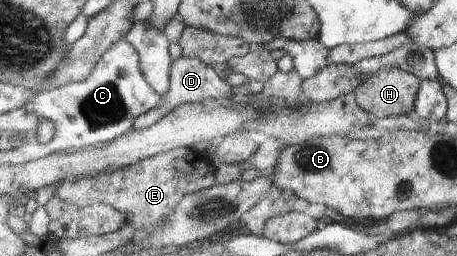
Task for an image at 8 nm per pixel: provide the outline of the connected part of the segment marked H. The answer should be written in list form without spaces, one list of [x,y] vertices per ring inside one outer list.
[[[382,69],[364,79],[355,92],[363,109],[376,119],[414,113],[422,79],[402,69]]]

